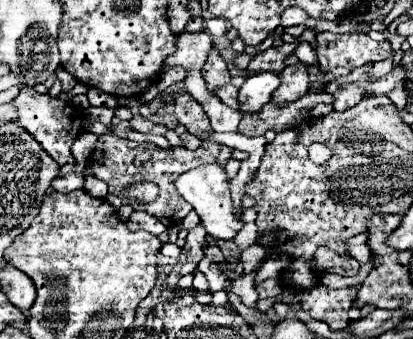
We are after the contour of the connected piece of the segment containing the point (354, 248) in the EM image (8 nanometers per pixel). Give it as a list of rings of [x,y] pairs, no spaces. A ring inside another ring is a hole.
[[[360,233],[348,241],[348,255],[360,263],[372,261],[372,249],[368,247],[368,233]]]

